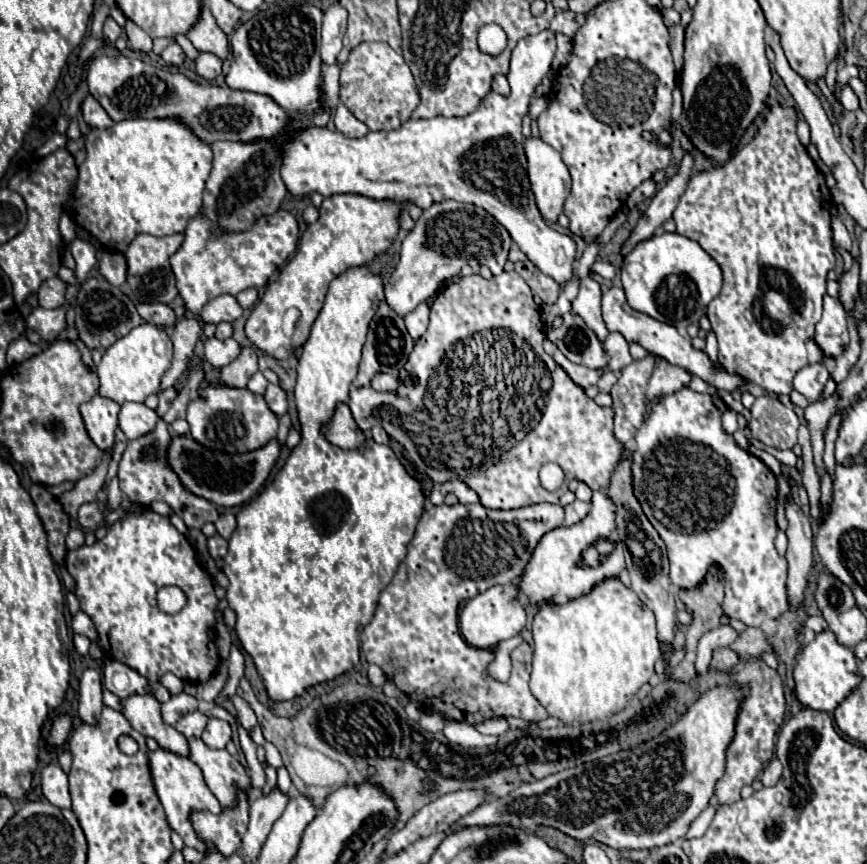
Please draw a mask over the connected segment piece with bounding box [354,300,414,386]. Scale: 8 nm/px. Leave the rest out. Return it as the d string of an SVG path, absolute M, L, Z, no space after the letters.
M386 300L380 302L378 310L376 310L372 322L370 322L370 328L368 328L368 336L366 336L366 342L364 342L364 348L362 348L362 360L360 360L360 368L358 368L358 376L354 380L354 386L370 386L372 376L378 374L378 372L398 376L400 368L406 364L406 360L412 352L412 346L414 346L414 340L404 326L404 318L398 316L388 306Z

